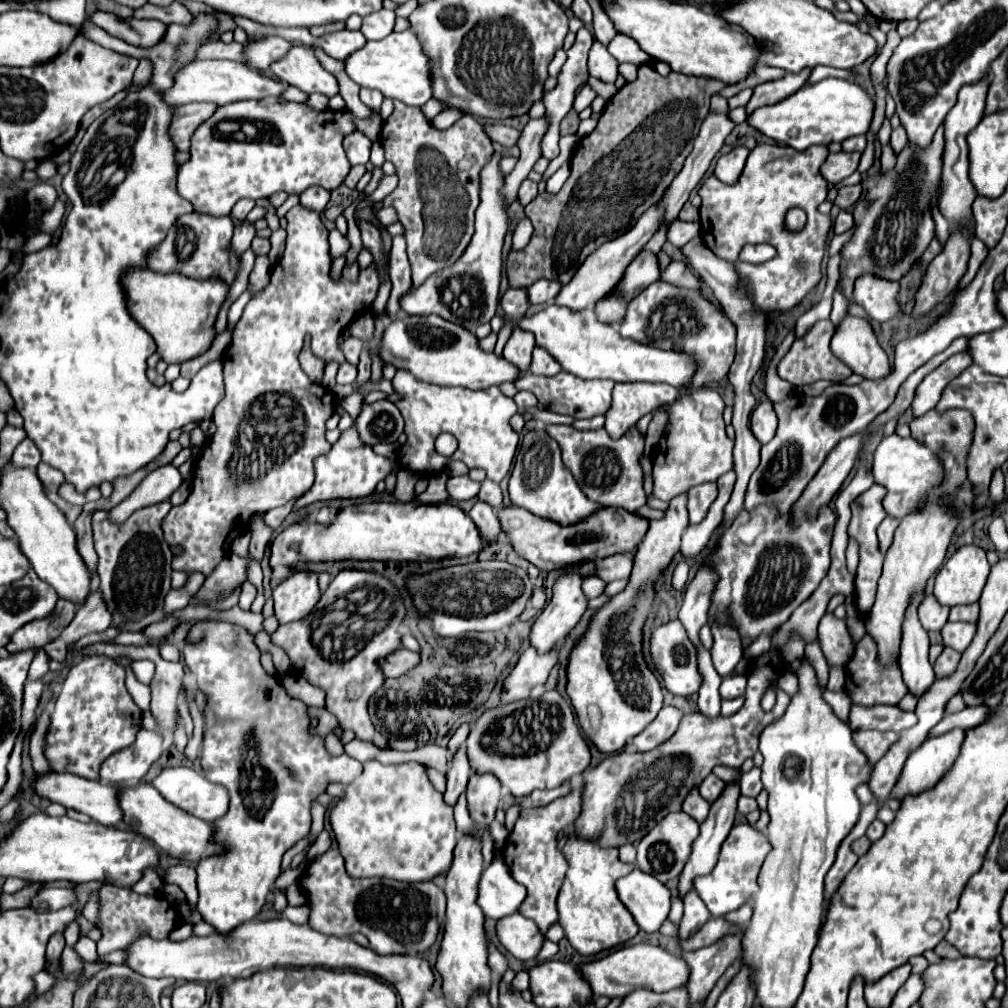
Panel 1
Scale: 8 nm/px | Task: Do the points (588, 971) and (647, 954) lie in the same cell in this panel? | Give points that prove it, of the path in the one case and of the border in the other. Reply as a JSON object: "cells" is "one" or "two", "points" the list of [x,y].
{"cells":"one","points":[[619,964]]}

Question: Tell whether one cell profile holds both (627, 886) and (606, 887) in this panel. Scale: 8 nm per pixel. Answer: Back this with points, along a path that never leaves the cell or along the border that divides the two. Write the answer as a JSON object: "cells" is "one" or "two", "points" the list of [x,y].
{"cells":"two","points":[[637,868],[629,875],[618,879],[616,891],[620,896],[620,901],[624,903],[628,911],[634,916],[639,930]]}

